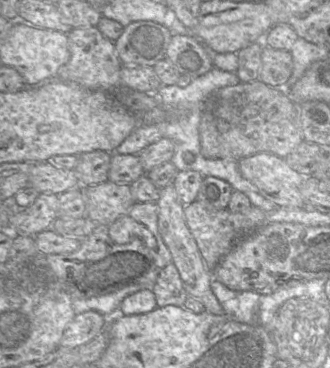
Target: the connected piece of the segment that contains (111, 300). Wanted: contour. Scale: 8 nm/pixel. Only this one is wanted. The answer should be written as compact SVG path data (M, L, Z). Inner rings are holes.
M132 285L102 296L73 299L72 307L76 315L88 311L97 311L102 315L111 315L120 308L122 301L126 297L143 289L145 289L143 285Z

